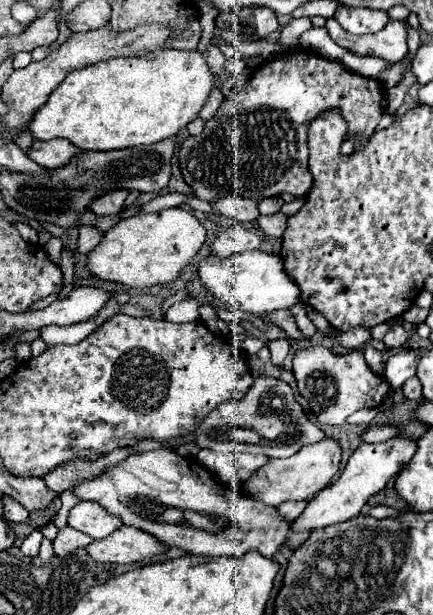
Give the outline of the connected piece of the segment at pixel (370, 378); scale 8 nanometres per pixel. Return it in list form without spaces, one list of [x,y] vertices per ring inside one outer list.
[[[322,345],[306,347],[296,351],[292,373],[296,377],[300,395],[308,401],[312,413],[322,425],[342,425],[352,413],[378,407],[390,389],[386,379],[376,375],[366,365],[362,351],[332,353]]]

